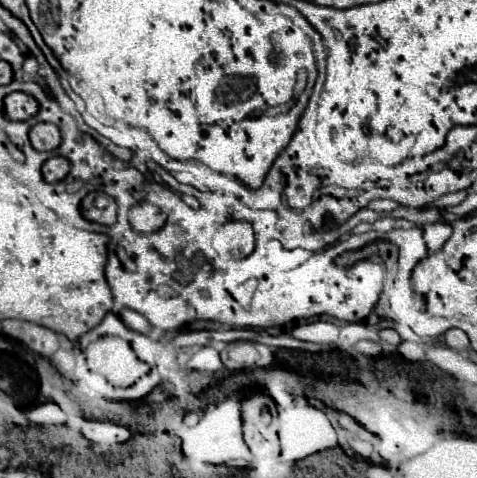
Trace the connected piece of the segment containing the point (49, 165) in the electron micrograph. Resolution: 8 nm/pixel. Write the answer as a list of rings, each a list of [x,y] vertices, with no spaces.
[[[52,156],[42,166],[42,174],[46,182],[60,182],[68,176],[68,172],[70,172],[70,160],[64,156]]]

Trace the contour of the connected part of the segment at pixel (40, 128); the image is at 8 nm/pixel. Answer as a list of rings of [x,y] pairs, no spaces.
[[[34,124],[30,130],[30,142],[36,150],[52,152],[62,144],[62,134],[56,124]]]

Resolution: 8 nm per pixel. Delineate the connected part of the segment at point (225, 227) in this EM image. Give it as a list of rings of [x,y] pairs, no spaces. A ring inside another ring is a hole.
[[[232,220],[222,224],[214,234],[214,248],[222,258],[244,258],[254,250],[254,228],[250,222]]]

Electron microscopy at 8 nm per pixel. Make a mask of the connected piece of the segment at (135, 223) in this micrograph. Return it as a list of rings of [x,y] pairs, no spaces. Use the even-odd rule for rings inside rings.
[[[138,202],[130,210],[130,224],[136,232],[156,232],[166,224],[166,214],[150,202]]]

